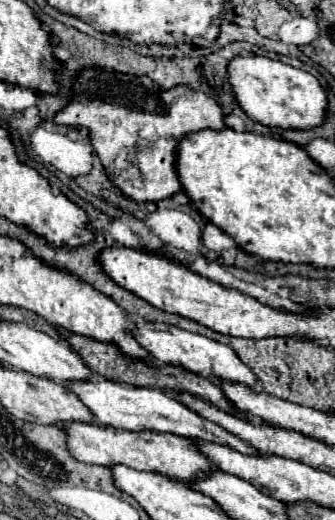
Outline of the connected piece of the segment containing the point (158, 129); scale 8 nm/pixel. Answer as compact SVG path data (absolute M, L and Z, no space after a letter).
M100 68L80 72L70 100L72 102L56 114L54 122L86 128L108 178L136 202L158 202L182 192L176 170L180 140L190 132L226 128L222 106L204 92L188 86L154 92L150 90L150 78L104 72Z

